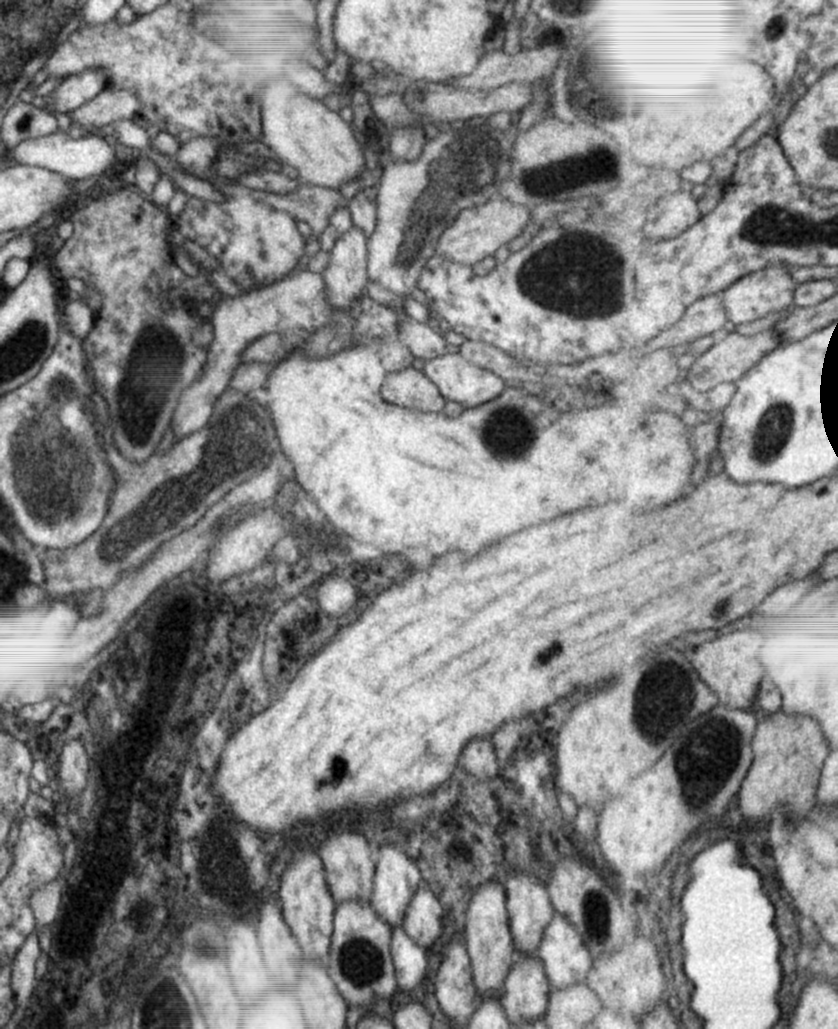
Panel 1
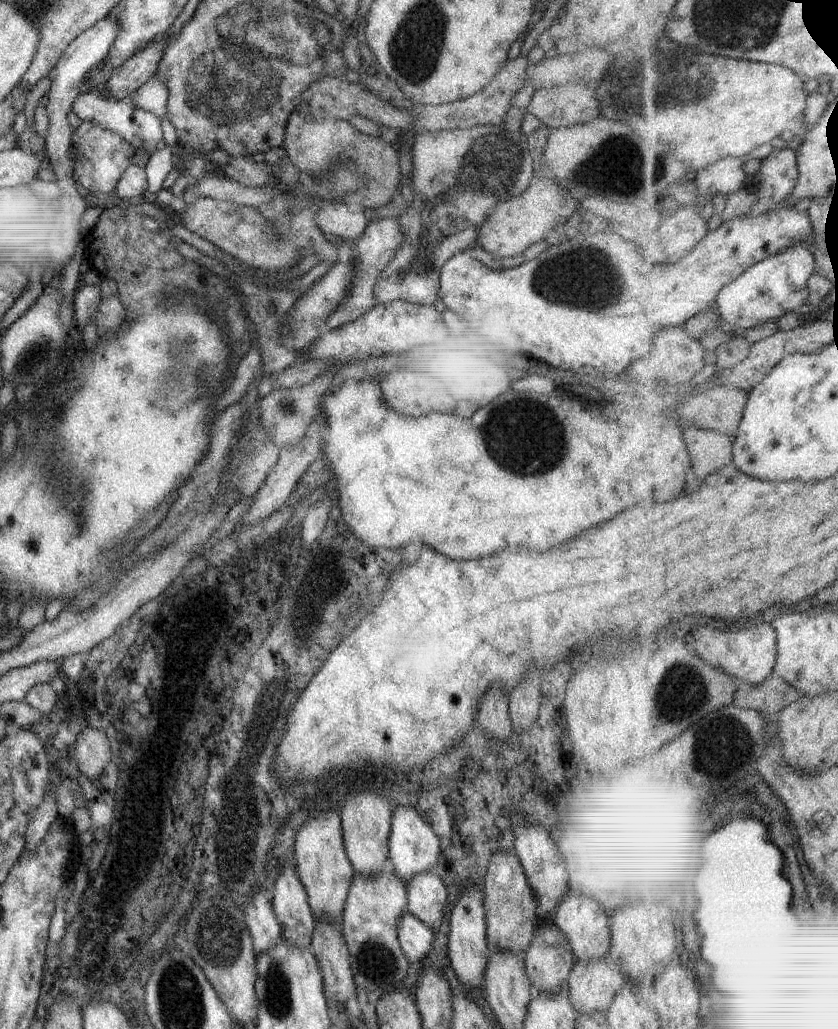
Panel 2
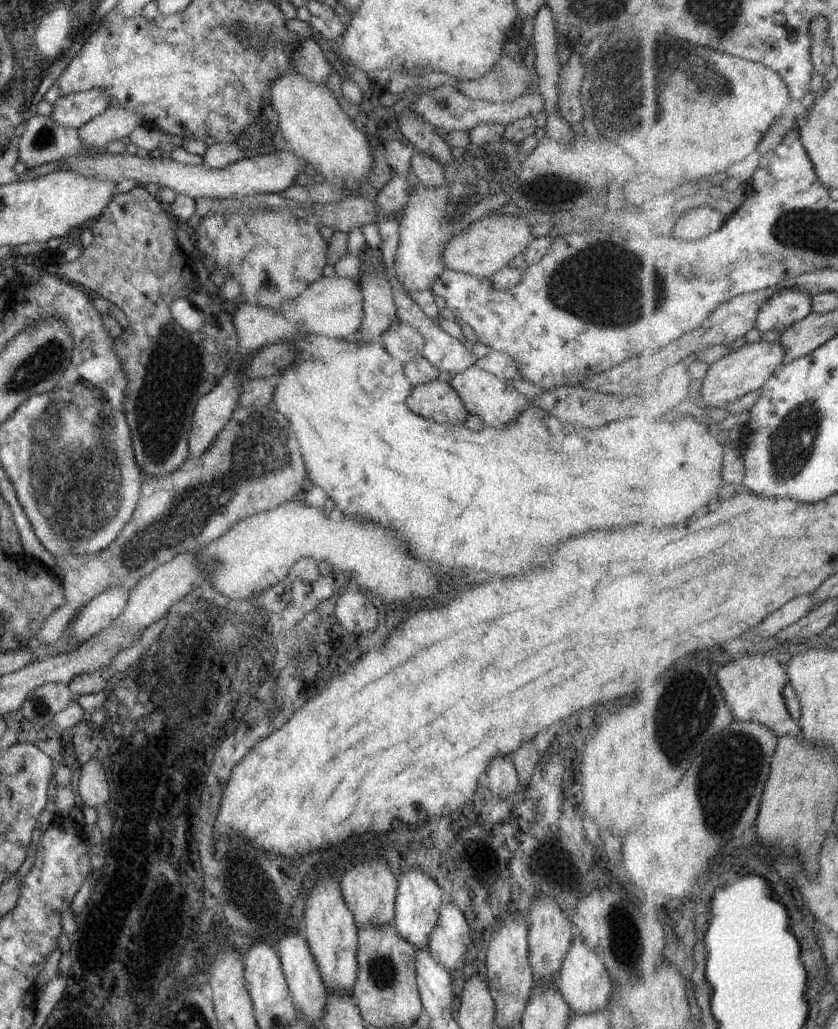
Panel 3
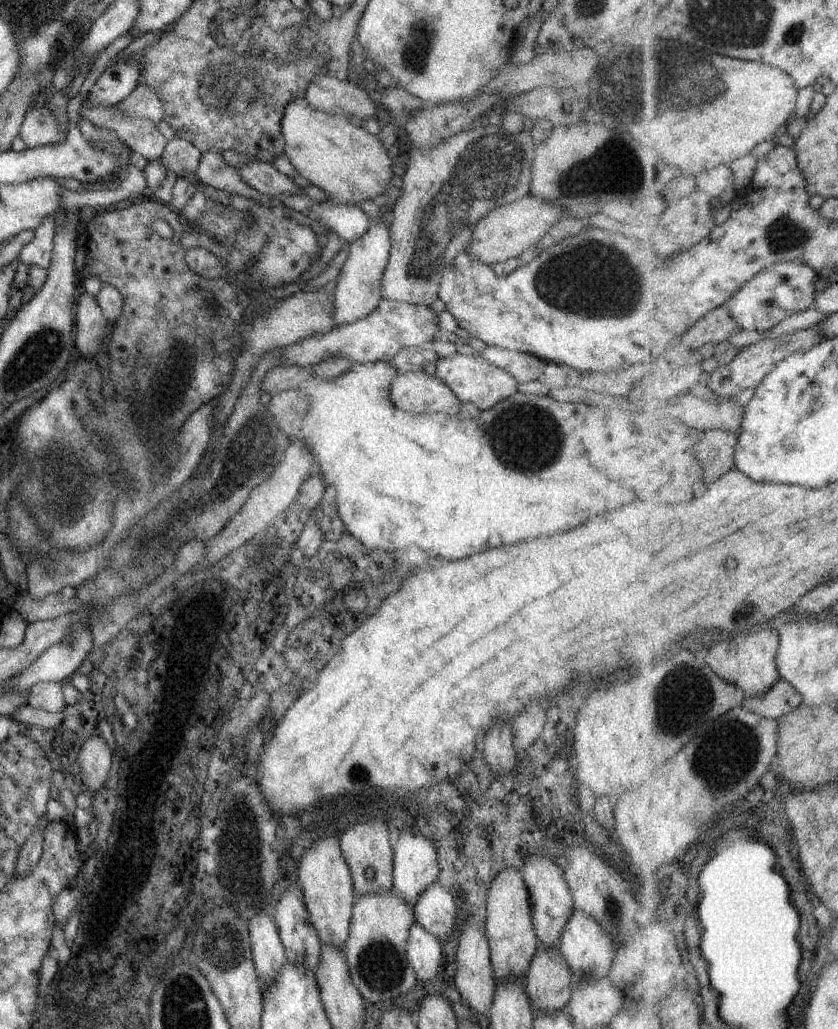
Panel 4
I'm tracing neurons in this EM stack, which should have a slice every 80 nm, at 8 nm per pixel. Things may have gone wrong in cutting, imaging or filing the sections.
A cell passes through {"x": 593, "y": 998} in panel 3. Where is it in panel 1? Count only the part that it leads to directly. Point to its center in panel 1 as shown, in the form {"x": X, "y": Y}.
{"x": 561, "y": 950}

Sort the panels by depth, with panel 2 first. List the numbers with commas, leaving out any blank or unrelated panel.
2, 4, 1, 3

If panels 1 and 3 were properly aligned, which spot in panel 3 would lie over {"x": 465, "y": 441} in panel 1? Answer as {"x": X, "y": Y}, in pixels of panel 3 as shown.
{"x": 485, "y": 448}

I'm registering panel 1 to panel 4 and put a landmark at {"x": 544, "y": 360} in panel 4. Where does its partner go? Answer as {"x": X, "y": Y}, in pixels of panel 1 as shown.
{"x": 524, "y": 353}

